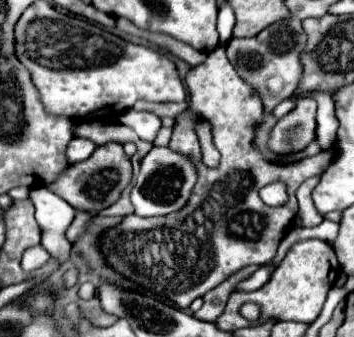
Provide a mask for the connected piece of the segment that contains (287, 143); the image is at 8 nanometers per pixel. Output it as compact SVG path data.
M311 98L297 100L297 108L283 116L271 132L269 148L277 154L303 150L315 138L317 102Z

